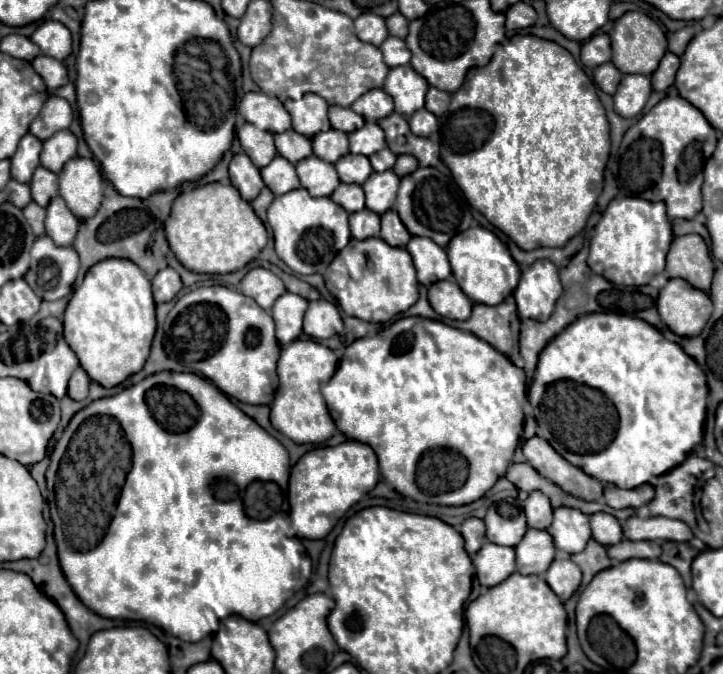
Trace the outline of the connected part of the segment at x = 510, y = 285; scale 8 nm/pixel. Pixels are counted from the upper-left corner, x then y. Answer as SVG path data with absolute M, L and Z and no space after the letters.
M475 226L467 232L461 232L459 236L453 236L449 246L449 264L455 282L463 288L463 292L473 300L481 304L499 304L503 302L519 282L519 266L511 258L509 250L503 246L503 242L487 228Z

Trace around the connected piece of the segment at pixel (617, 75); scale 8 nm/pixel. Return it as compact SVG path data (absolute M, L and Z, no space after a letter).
M611 62L601 64L601 66L595 70L593 76L595 76L597 86L599 86L603 92L607 92L607 94L615 94L617 86L619 86L619 82L621 82L621 78L623 78L623 74L621 74Z

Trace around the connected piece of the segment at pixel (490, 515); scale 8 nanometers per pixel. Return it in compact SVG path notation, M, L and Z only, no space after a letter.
M491 504L483 518L487 526L487 540L499 546L517 546L527 532L525 512L509 504Z

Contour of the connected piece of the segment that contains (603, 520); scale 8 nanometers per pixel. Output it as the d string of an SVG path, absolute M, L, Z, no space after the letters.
M603 512L593 514L591 516L591 530L593 530L593 538L599 540L599 544L603 544L603 546L617 544L623 538L621 524L611 514L603 514Z

